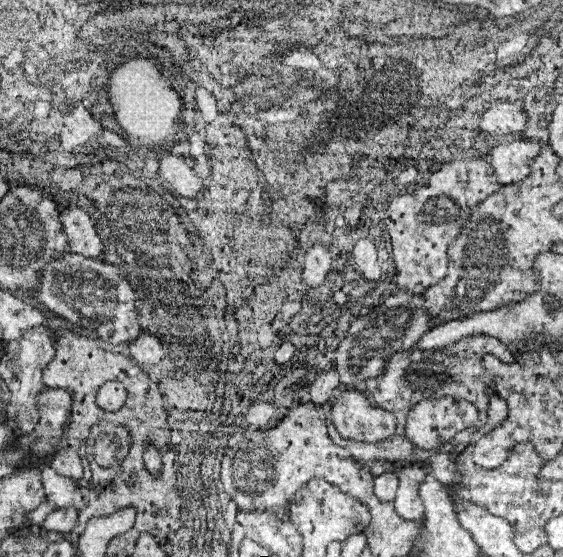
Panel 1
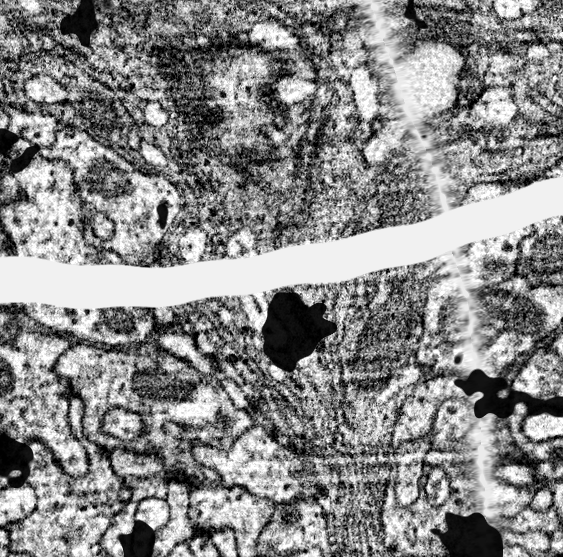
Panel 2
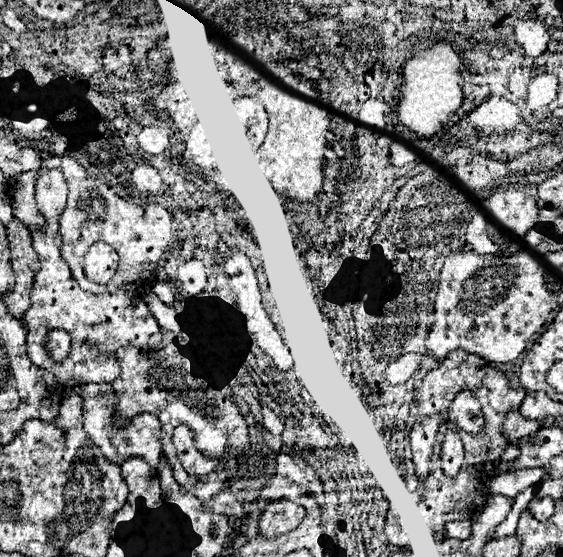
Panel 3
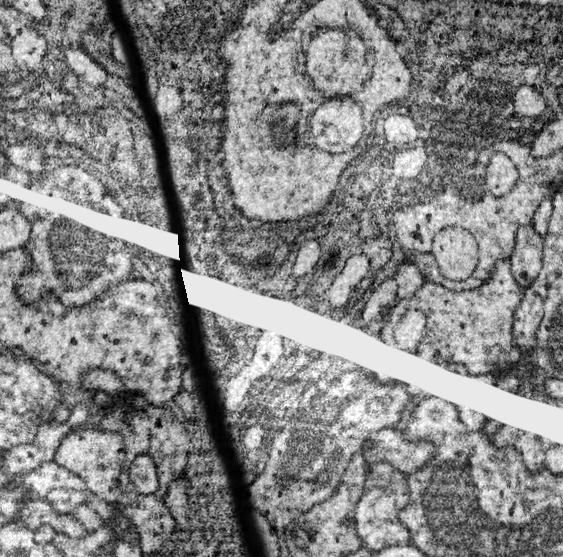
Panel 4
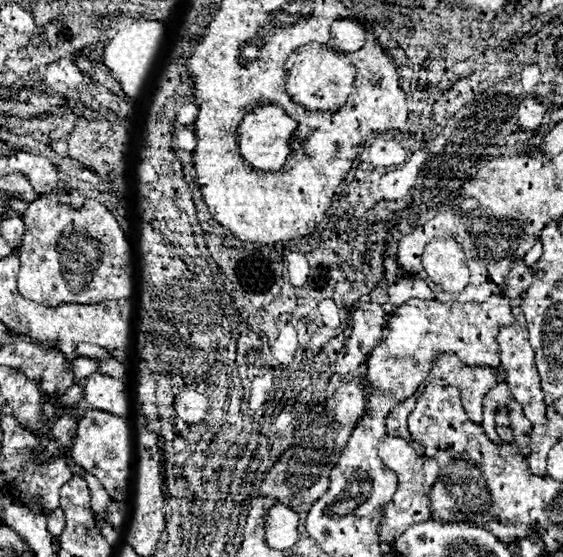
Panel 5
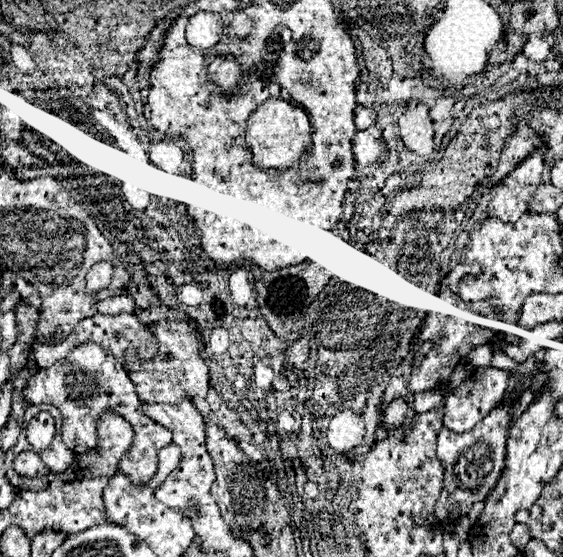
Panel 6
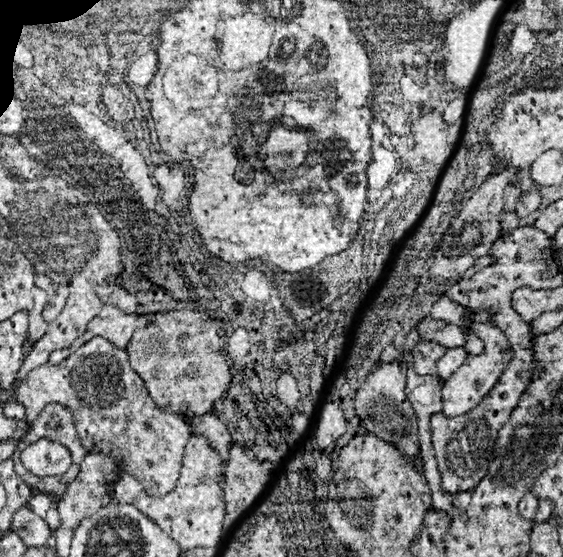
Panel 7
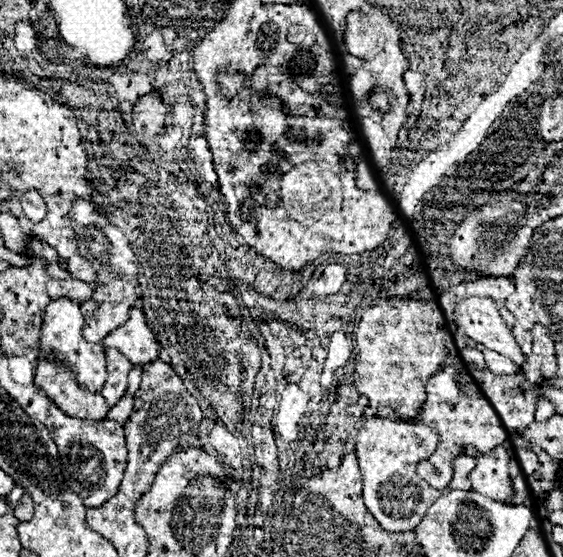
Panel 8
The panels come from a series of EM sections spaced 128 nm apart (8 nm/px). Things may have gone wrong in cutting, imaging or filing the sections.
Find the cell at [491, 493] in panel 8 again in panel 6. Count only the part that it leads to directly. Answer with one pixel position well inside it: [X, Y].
[45, 543]

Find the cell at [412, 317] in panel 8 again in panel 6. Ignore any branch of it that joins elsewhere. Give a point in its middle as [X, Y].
[179, 373]

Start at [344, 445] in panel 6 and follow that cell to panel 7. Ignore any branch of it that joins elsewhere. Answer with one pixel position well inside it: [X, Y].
[331, 419]

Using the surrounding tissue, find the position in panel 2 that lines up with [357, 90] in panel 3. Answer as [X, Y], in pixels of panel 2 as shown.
[351, 62]

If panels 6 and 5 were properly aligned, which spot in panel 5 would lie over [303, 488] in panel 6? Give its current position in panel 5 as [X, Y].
[242, 478]

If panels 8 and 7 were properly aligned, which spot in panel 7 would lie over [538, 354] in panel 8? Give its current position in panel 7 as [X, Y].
[24, 354]

